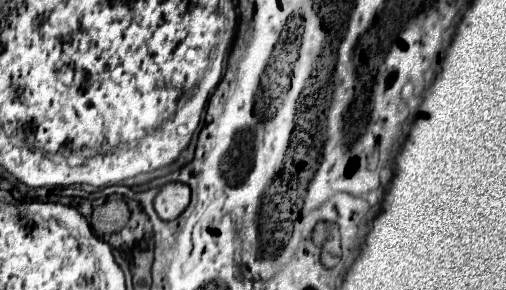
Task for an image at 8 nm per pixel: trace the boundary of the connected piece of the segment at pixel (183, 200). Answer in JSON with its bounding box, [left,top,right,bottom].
[154,182,190,220]

